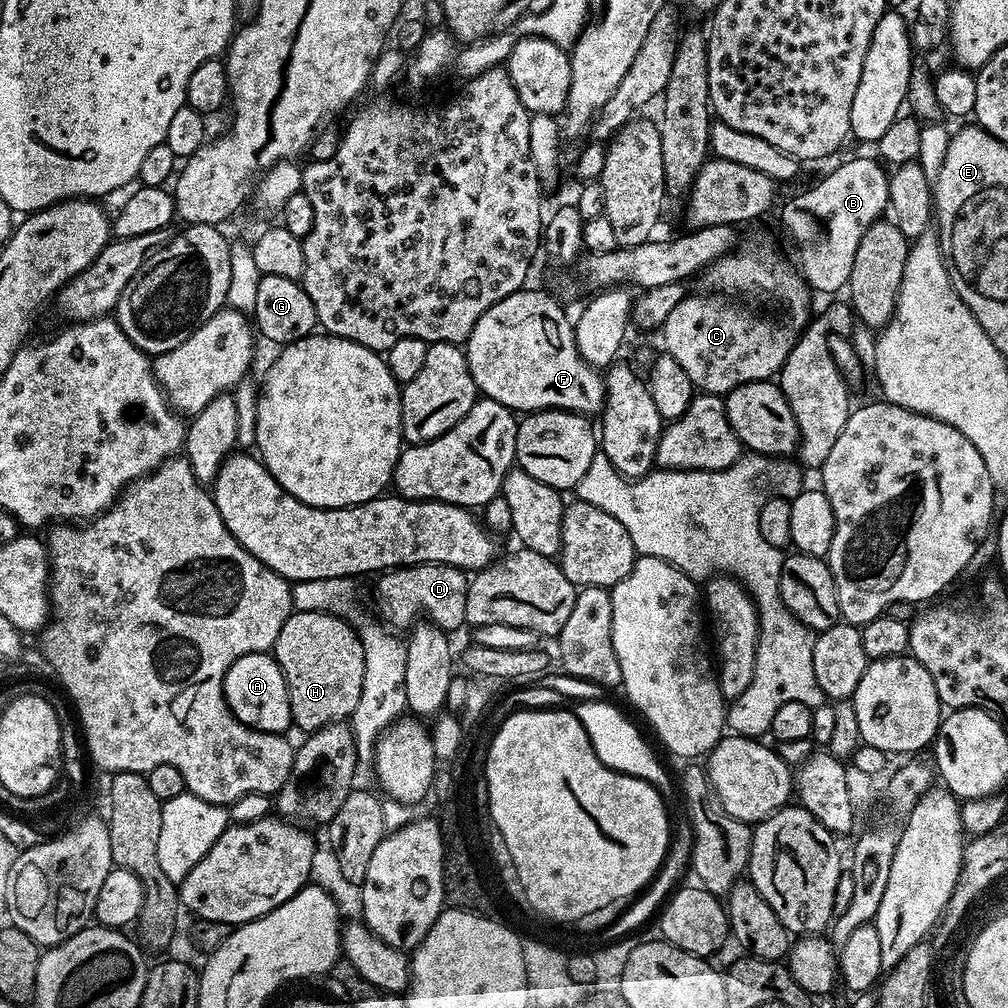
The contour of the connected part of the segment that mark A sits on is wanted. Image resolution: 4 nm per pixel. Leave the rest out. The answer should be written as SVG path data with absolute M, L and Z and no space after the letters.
M251 652L235 660L224 675L224 697L228 709L248 728L284 734L287 728L293 727L288 687L275 655Z

